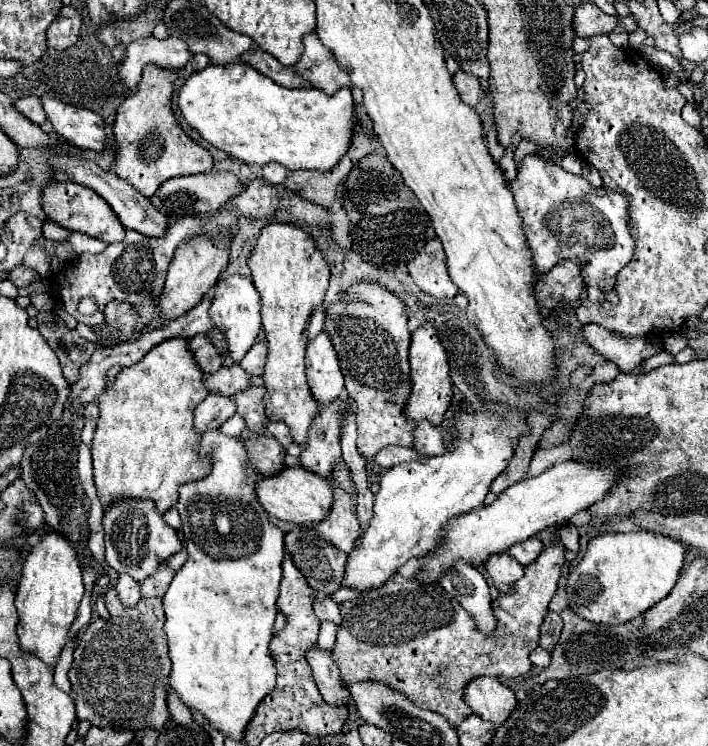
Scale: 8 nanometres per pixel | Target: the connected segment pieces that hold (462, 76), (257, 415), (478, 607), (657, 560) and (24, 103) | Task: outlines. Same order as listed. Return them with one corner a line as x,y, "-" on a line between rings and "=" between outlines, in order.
458,70
458,72
452,76
452,80
454,80
454,86
456,86
458,94
460,94
460,100
464,100
464,104
476,106
476,104
480,102
480,98
482,98
482,88
480,88
480,82
478,82
474,76
468,76
466,72
=
250,386
250,388
234,394
232,398
234,398
238,414
246,420
246,426
254,432
260,432
266,424
266,412
264,412
264,402
262,402
264,388
=
454,564
454,568
440,580
440,586
450,592
456,600
460,600
460,606
474,618
476,622
476,628
484,634
492,634
498,626
498,620
492,612
492,596
490,596
490,590
488,590
488,584
484,580
484,576
474,568
474,566
466,566
466,564
=
640,530
596,536
588,542
588,552
568,576
568,606
590,622
630,622
670,594
684,566
684,556
686,548
680,540
658,532
=
26,96
26,98
16,100
16,102
14,102
14,108
16,108
18,112
22,112
28,120
32,120
32,122
38,124
38,126
46,120
46,112
42,110
42,102
40,102
40,98
36,98
36,96

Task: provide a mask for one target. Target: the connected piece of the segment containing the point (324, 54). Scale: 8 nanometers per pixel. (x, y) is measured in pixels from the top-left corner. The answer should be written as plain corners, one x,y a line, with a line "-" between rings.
314,32
304,36
304,58
296,62
294,72
300,72
304,80
326,94
334,94
342,86
352,86
348,74
336,64
336,60
332,60
332,52
324,48

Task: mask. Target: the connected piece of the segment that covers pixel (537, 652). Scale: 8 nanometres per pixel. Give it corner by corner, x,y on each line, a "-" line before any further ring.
536,646
536,648
530,652
530,662
532,662
534,666
538,666
538,668
546,668
546,666
550,664
550,654
548,654
544,648

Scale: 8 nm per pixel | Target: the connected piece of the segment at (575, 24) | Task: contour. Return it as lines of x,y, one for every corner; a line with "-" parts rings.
582,2
580,6
574,8
574,18
572,18
572,28
574,34
580,38
588,38
588,36
596,36
600,32
608,34
614,26
622,24
628,32
636,30
638,24
634,20
634,16
624,16
624,18
616,18
610,14
604,14
594,2

